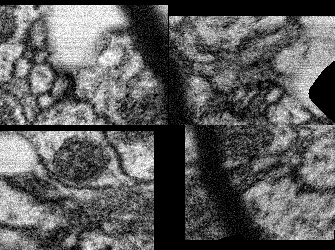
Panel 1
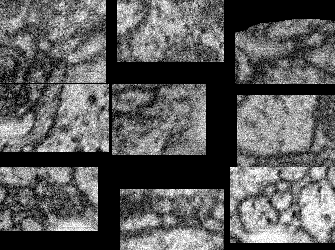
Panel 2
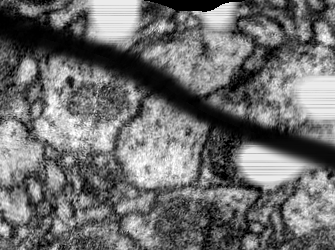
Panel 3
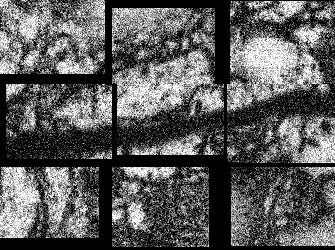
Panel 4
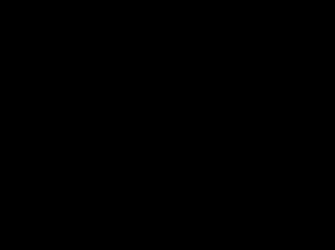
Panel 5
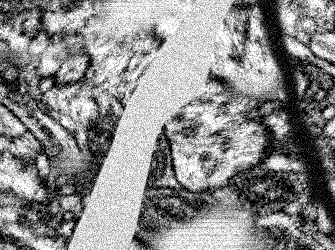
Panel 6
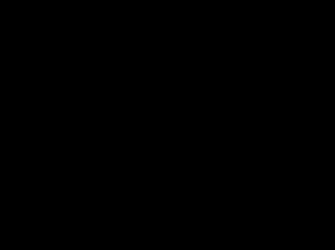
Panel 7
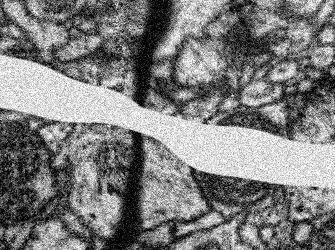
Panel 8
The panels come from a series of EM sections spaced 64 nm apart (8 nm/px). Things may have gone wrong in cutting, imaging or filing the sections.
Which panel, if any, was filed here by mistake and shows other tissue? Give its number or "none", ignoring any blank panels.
none

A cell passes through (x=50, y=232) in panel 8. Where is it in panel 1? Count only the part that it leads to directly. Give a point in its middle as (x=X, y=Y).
(x=311, y=227)

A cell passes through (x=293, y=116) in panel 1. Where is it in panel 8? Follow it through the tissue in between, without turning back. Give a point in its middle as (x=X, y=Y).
(x=54, y=134)

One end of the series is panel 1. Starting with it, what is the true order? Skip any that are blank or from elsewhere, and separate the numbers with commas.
1, 6, 4, 2, 3, 8

